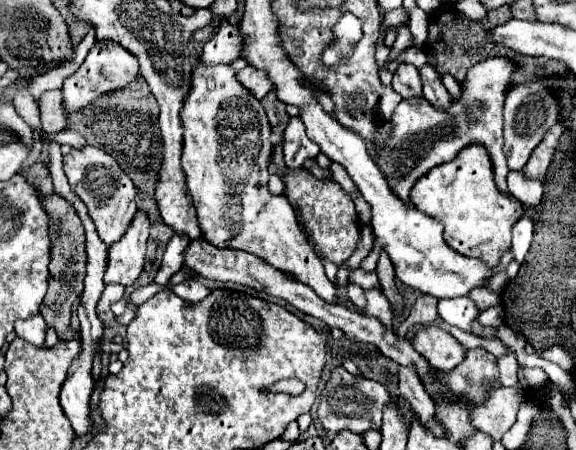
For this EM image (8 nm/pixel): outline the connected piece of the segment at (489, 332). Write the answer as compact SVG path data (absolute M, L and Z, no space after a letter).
M479 319L471 325L471 329L477 333L477 337L491 339L491 341L495 341L495 339L497 339L497 335L495 335L495 327L485 327L485 325L481 325L481 323L479 323Z

